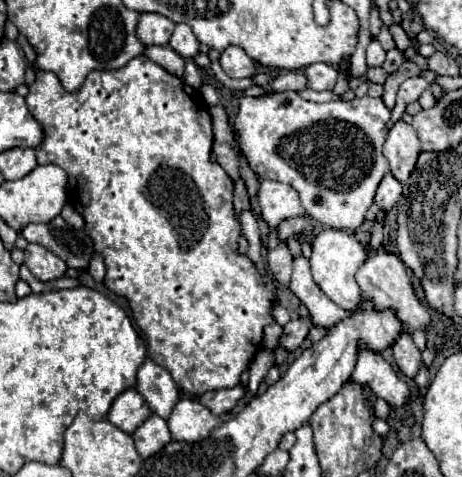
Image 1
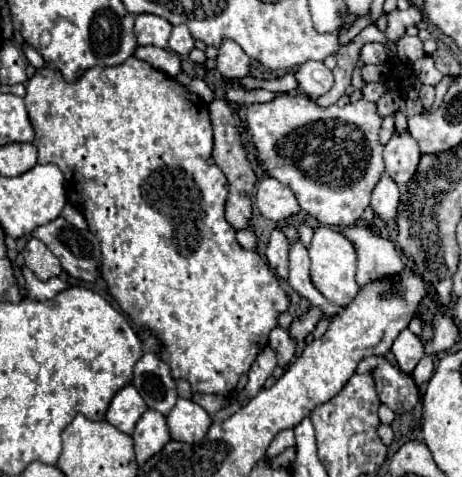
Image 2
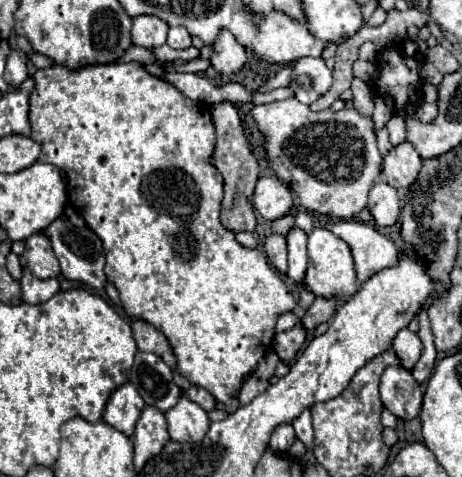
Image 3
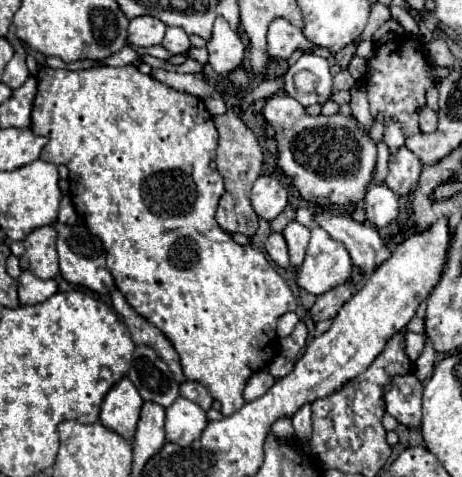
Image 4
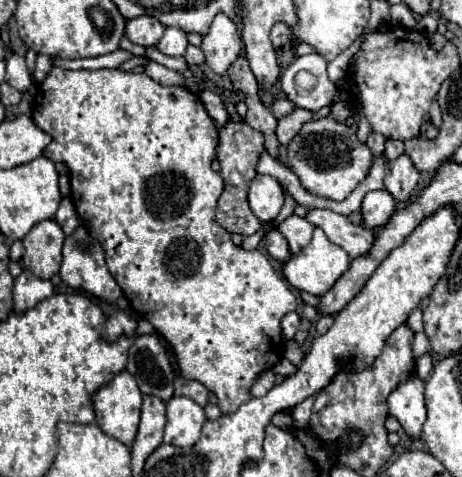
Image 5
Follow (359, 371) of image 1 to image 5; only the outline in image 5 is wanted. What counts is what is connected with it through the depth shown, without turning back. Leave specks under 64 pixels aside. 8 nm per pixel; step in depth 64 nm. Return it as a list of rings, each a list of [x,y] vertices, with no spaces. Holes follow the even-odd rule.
[[[410,376],[408,380],[400,382],[398,388],[388,396],[388,410],[412,440],[420,438],[422,424],[426,420],[424,382],[418,376]]]

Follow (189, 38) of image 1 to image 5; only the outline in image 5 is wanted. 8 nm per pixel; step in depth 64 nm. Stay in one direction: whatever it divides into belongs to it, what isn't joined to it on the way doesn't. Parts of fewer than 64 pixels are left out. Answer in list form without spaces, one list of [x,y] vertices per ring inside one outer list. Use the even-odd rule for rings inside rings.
[[[166,28],[162,40],[158,42],[158,50],[166,56],[184,56],[188,46],[188,38],[186,32],[182,32],[180,28]]]

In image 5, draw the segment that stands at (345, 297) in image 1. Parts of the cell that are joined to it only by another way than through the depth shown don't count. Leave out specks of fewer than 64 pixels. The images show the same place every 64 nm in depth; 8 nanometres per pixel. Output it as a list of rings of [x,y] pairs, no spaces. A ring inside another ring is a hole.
[[[314,228],[314,236],[310,240],[310,244],[296,256],[290,256],[290,260],[284,264],[284,276],[286,280],[296,288],[296,290],[304,290],[304,292],[310,292],[314,296],[322,296],[326,294],[334,282],[348,270],[350,266],[350,256],[338,246],[338,244],[332,244],[324,230],[322,228]]]

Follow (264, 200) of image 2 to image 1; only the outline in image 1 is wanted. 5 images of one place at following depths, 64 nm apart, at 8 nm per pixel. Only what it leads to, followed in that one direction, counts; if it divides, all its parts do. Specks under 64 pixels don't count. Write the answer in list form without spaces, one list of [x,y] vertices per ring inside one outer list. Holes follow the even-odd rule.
[[[274,180],[260,182],[258,206],[260,206],[262,218],[272,228],[276,228],[286,218],[304,214],[298,192],[290,184],[282,184],[282,182],[274,182]]]

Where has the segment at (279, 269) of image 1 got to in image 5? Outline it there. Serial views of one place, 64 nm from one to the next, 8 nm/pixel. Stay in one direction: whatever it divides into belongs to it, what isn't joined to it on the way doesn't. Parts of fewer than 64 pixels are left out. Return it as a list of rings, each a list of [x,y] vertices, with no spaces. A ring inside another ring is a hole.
[[[272,228],[268,234],[266,234],[266,250],[268,254],[278,260],[278,262],[286,262],[290,258],[290,248],[288,248],[288,242],[286,238],[276,230]]]

